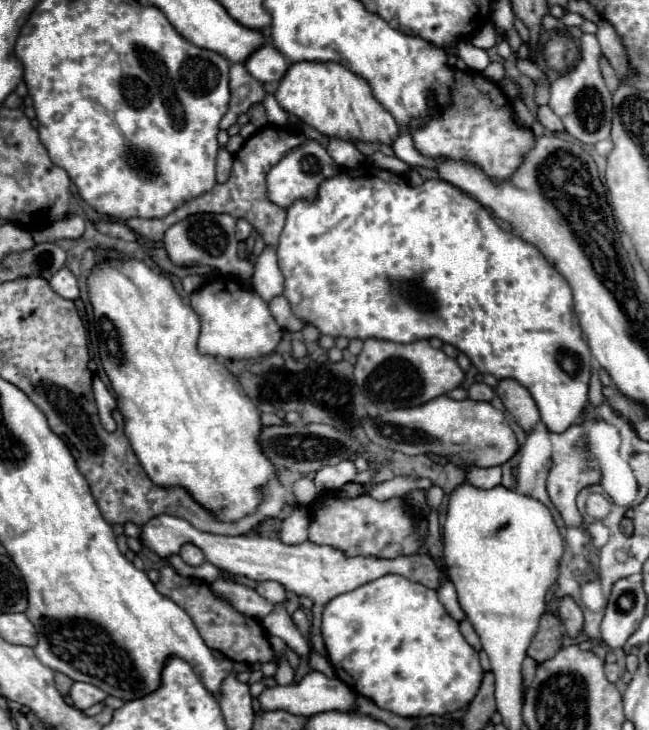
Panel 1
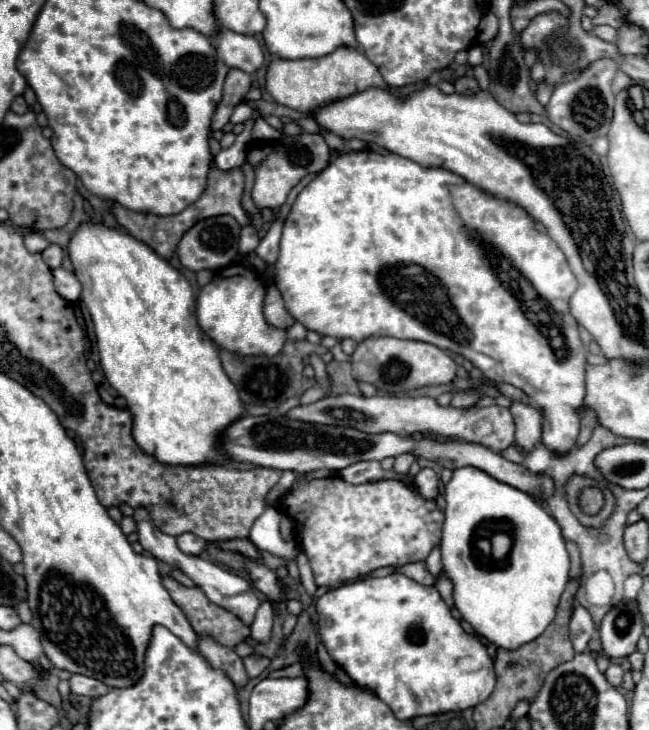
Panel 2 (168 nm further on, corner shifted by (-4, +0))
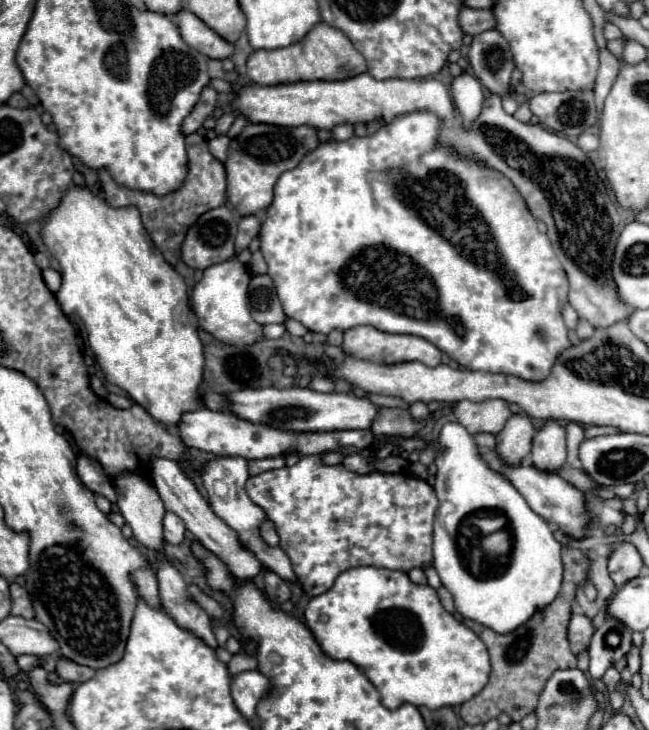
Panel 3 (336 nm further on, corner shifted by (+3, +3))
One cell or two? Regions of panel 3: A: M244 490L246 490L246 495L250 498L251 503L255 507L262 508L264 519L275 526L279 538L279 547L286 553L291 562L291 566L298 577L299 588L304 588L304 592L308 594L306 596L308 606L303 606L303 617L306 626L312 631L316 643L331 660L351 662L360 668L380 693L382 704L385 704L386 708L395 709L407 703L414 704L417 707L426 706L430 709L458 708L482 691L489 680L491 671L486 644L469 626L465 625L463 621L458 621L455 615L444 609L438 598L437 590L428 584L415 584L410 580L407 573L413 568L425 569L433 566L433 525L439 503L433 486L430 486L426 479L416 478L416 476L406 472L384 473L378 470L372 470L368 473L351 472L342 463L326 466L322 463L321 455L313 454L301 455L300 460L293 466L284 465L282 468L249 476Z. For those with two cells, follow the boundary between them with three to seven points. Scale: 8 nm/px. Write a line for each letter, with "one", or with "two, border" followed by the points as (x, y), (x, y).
A: two, border (406, 573), (398, 569), (369, 564), (349, 567), (335, 579), (327, 590), (308, 598)

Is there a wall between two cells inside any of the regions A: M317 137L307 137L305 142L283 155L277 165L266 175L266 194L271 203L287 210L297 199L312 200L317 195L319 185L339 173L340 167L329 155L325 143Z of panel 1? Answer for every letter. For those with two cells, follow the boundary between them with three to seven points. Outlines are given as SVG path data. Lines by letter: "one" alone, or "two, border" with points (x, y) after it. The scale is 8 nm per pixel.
A: one

